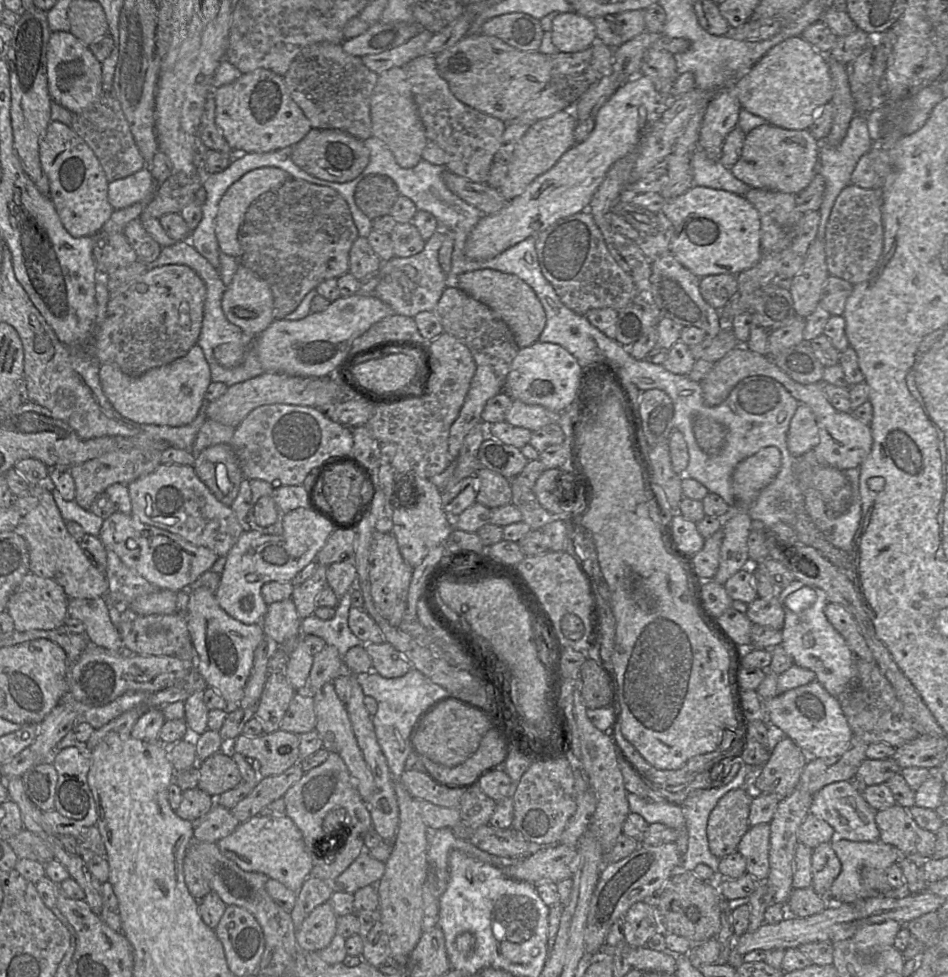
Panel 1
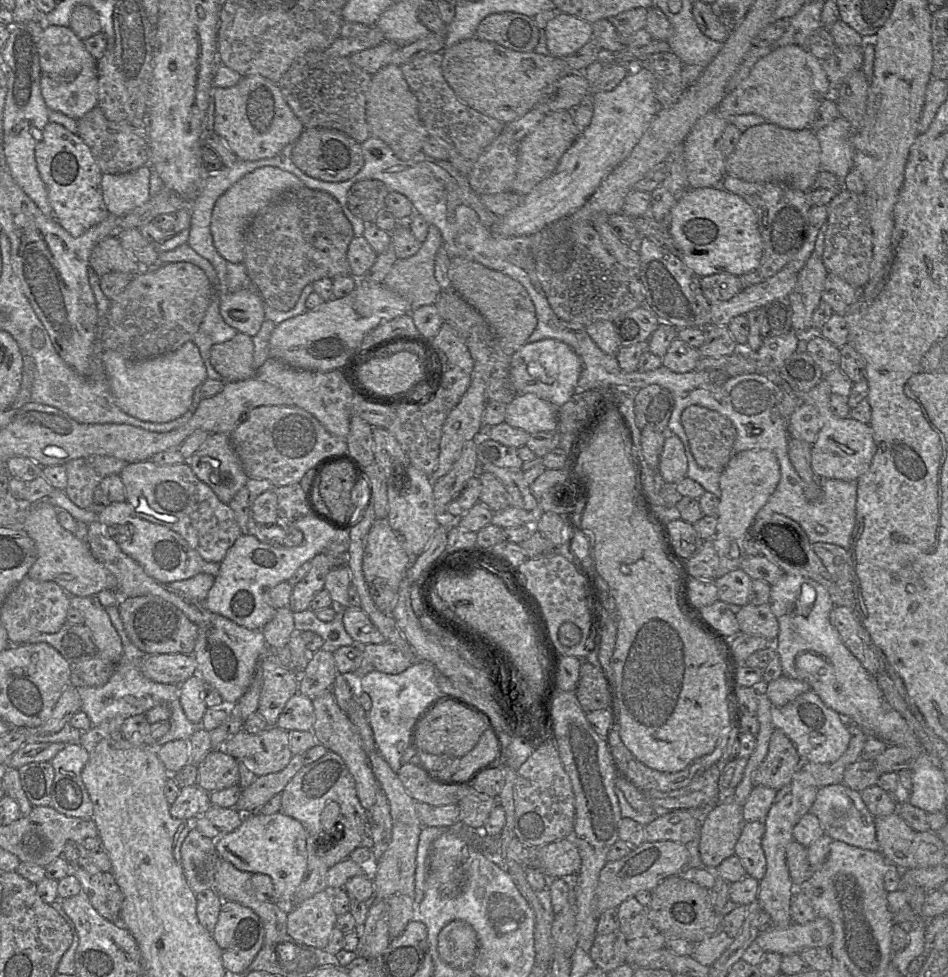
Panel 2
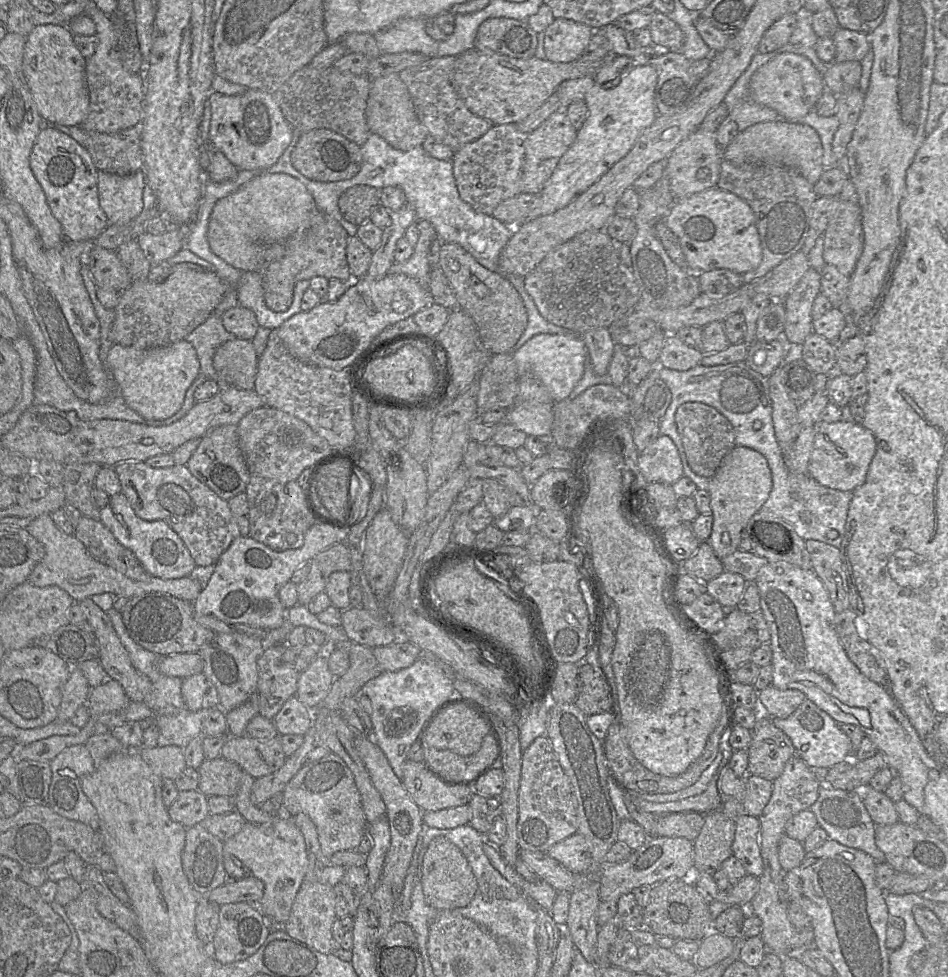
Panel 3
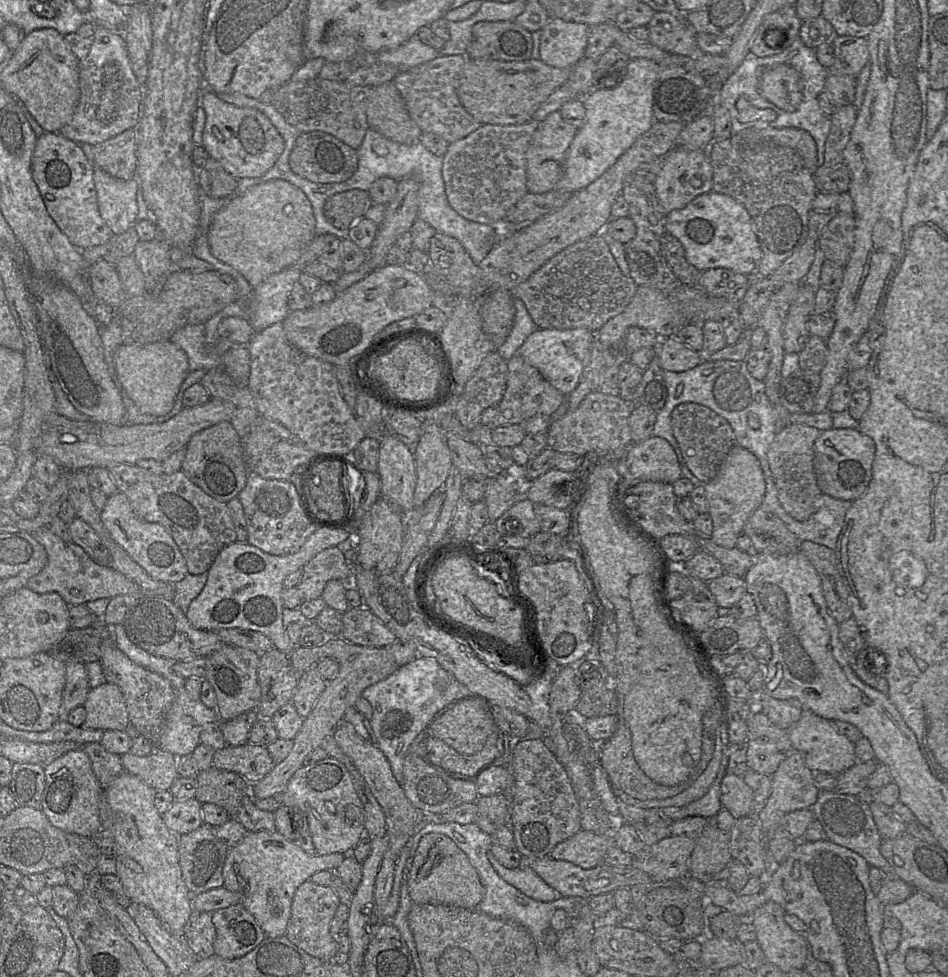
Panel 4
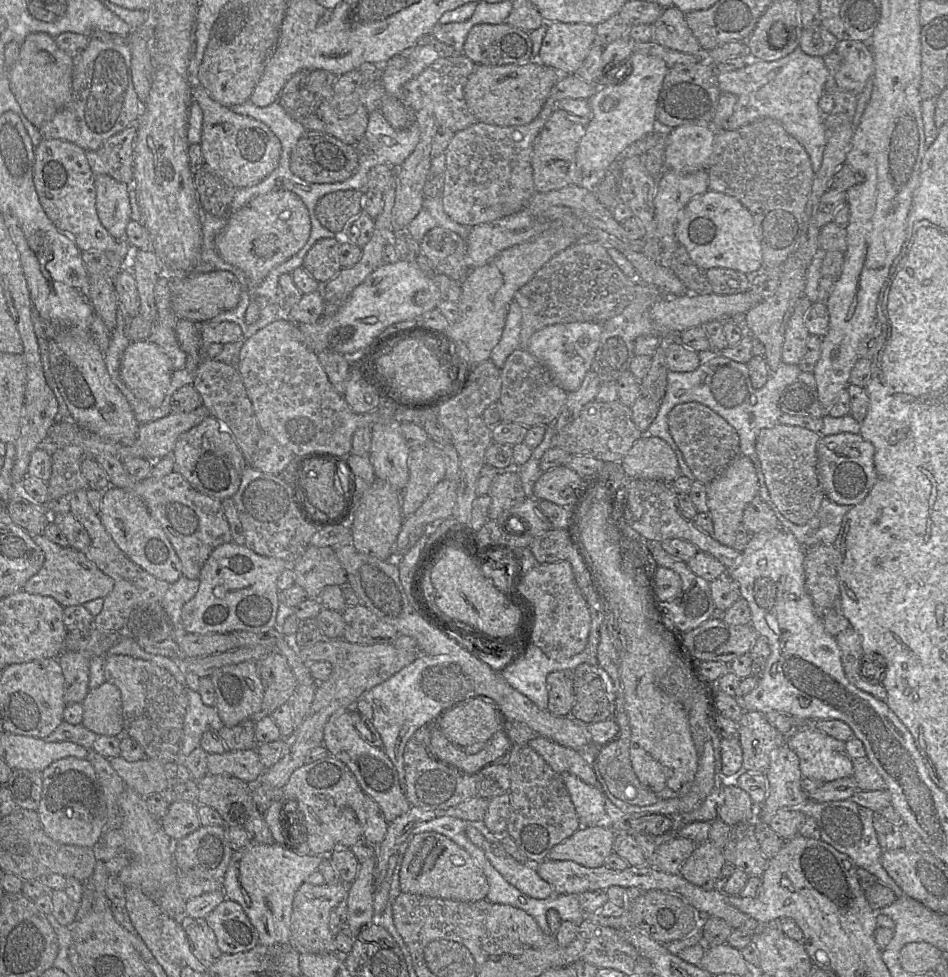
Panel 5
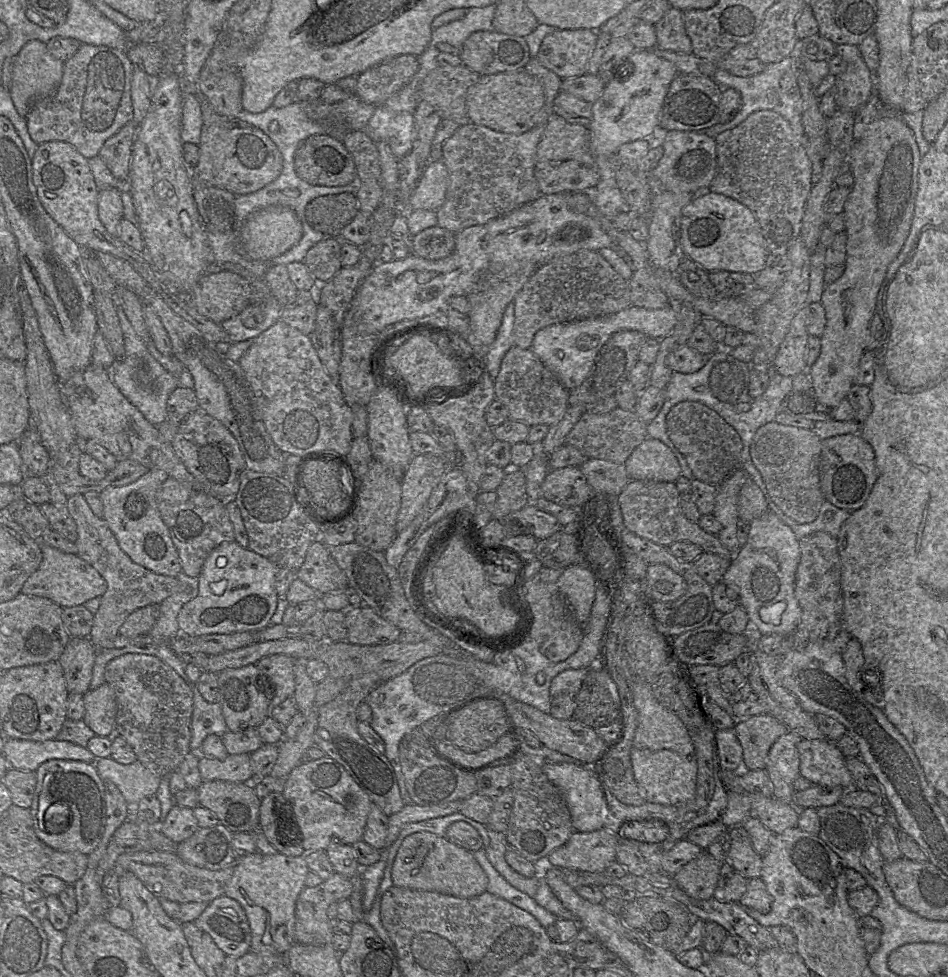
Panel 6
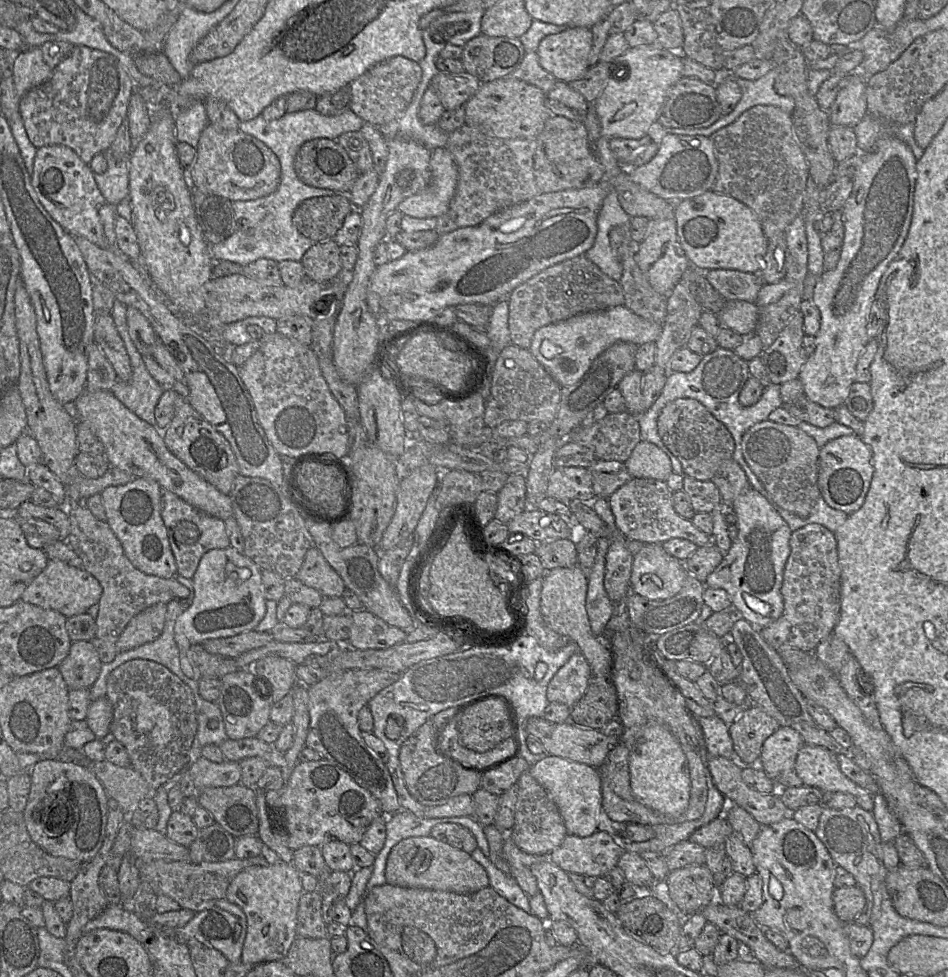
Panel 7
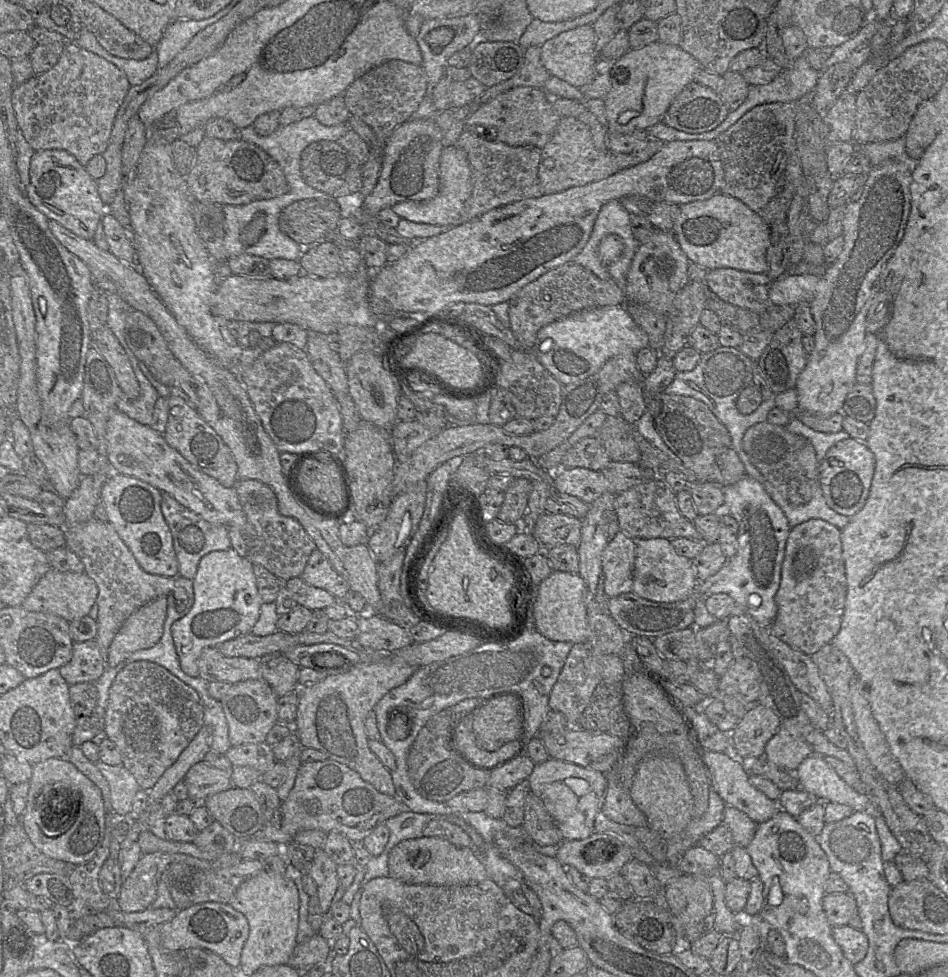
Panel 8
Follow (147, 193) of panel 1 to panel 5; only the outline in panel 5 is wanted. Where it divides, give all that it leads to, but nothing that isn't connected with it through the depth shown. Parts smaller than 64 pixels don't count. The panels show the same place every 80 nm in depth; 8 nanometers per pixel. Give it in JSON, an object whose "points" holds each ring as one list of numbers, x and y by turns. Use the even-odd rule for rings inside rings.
{"points":[[107,174,95,175,94,184,96,211,101,224,114,239,123,240,131,220,128,184]]}

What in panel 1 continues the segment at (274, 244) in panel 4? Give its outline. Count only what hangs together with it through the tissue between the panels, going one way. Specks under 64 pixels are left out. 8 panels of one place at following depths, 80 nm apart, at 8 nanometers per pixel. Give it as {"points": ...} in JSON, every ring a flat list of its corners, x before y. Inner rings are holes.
{"points":[[262,167,247,172,227,189,219,201,215,219,215,235,221,252,239,259,241,247,238,234,247,209,259,196,269,190,280,187,290,178,290,175,282,169]]}

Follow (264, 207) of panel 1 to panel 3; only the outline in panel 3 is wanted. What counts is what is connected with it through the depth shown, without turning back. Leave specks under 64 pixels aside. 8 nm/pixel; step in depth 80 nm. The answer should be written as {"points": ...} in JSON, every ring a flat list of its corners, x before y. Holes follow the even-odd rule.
{"points":[[317,211,289,239,268,246,265,250,265,267,260,272,268,308,275,312,286,311,292,304,294,287,299,281,317,276,346,281,350,275,346,259,348,237,338,221]]}

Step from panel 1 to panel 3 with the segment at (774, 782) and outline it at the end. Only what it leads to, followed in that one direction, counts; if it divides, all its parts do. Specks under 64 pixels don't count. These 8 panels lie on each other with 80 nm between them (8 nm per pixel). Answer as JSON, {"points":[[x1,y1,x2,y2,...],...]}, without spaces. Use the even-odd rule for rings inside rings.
{"points":[[771,717,756,721,750,731,747,775,773,782,781,775,788,760,795,755,795,748,789,737,773,724]]}

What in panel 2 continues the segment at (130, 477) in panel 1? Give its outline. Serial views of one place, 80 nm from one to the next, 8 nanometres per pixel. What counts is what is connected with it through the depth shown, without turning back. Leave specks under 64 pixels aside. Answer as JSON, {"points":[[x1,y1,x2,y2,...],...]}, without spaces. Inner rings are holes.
{"points":[[100,455,71,460,64,464,67,472,64,492,78,507,91,510,93,493,101,480,111,474,120,475,128,464,112,456]]}

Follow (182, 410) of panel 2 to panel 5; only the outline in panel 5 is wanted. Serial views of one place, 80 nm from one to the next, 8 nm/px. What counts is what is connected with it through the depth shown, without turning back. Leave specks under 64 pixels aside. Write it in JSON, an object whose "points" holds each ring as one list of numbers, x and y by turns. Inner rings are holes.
{"points":[[152,341,130,342,121,359,121,377,136,397,159,407,175,371,165,351]]}

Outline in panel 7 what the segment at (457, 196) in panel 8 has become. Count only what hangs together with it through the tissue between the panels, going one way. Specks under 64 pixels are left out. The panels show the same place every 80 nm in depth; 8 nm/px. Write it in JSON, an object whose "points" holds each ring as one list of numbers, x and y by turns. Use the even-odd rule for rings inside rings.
{"points":[[446,147,431,153,430,180,426,188,403,200,397,207,413,218,437,218,449,209,458,183,459,171]]}

